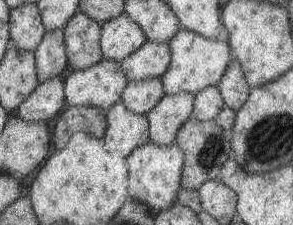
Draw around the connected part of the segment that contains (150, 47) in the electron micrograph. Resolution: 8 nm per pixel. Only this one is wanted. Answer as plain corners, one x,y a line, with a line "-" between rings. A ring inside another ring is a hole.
144,41
138,50
118,63
128,81
138,82
144,79
160,78
168,68
170,61
167,43

